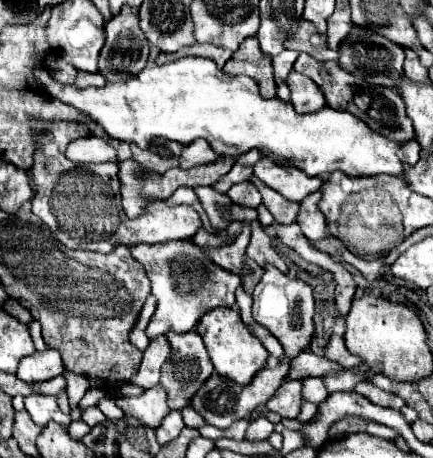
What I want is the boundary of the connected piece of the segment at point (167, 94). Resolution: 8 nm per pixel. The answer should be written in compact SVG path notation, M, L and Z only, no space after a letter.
M186 57L166 65L144 67L126 81L86 89L54 81L45 71L44 58L36 61L35 70L36 79L40 79L40 83L44 81L46 91L52 91L62 103L90 117L110 139L136 143L140 149L146 149L154 137L182 145L206 139L218 155L238 157L250 149L258 149L274 163L302 169L310 177L334 171L344 171L352 177L382 173L400 177L404 173L404 163L398 159L398 151L404 143L372 131L362 119L348 111L324 107L316 113L300 115L292 111L292 105L276 97L262 99L254 79L246 75L224 75L212 59Z

